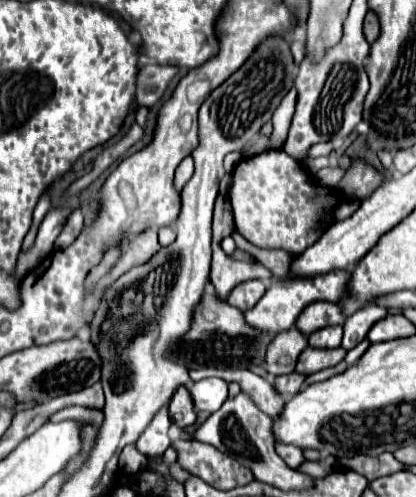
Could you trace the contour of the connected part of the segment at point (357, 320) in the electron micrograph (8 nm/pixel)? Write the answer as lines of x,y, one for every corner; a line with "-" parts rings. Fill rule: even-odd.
370,304
368,308
362,308
360,312
352,314
352,316
344,322
344,340
342,340
342,346
344,346
346,350
352,350
354,346
358,346
358,344
366,338
368,330
370,330
378,320
382,320
386,314
388,314
388,310
382,308
382,306
378,306
378,304

